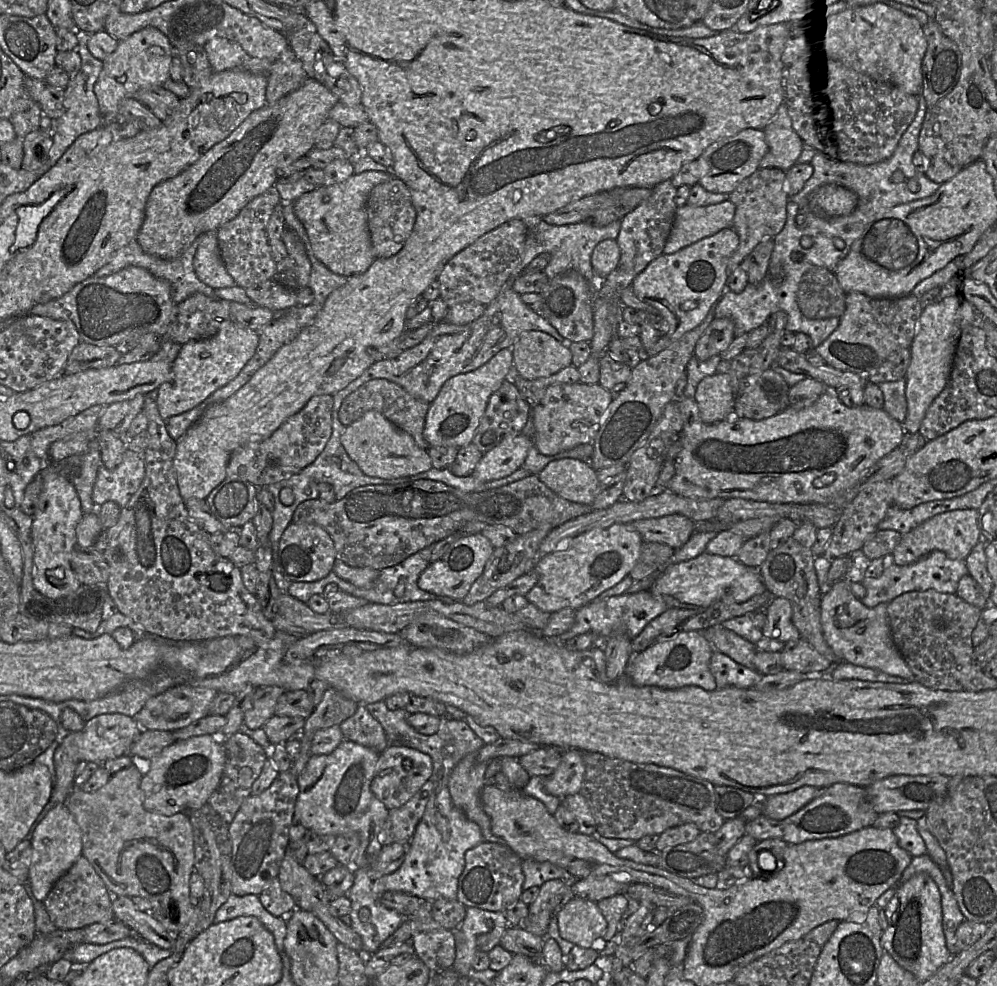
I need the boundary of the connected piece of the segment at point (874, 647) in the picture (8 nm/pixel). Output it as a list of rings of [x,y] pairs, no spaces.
[[[847,573],[835,581],[821,601],[821,624],[825,639],[840,661],[854,665],[873,668],[886,674],[915,681],[915,676],[895,646],[887,607],[888,603],[880,603],[873,608],[866,607],[856,598],[850,588]]]

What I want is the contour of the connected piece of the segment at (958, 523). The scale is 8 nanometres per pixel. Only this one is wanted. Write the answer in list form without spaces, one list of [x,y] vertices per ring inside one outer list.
[[[978,509],[952,510],[936,515],[903,534],[892,555],[897,565],[912,564],[934,550],[944,552],[951,559],[965,560],[981,540]]]

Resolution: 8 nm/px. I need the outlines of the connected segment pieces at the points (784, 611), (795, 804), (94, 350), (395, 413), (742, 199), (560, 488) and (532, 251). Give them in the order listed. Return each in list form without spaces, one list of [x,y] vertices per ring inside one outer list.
[[[774,597],[765,607],[768,623],[763,628],[763,636],[783,641],[796,642],[802,633],[793,621],[793,603],[783,597]]]
[[[802,786],[791,792],[763,798],[763,815],[774,820],[783,820],[812,801],[819,791],[820,788],[814,786]]]
[[[80,342],[69,355],[63,374],[112,367],[118,363],[121,355],[121,351],[115,346],[96,346]]]
[[[376,378],[362,384],[343,400],[339,409],[339,419],[345,426],[348,426],[361,418],[367,411],[376,410],[397,427],[409,433],[418,446],[427,450],[431,446],[424,438],[423,430],[429,406],[430,402],[414,397],[395,382]]]
[[[758,168],[744,179],[730,194],[735,205],[733,229],[739,236],[739,246],[729,259],[729,273],[763,240],[772,239],[783,228],[788,202],[786,172],[780,168]]]
[[[574,458],[551,461],[537,476],[556,495],[577,504],[591,505],[601,487],[590,463]]]
[[[542,218],[528,222],[528,236],[526,238],[526,248],[522,264],[530,262],[541,253],[549,253],[551,258],[544,272],[551,280],[558,275],[571,271],[581,274],[595,290],[598,285],[598,278],[591,265],[591,254],[595,246],[606,239],[618,237],[621,227],[621,220],[613,221],[606,226],[595,226],[590,222],[578,222],[565,225],[553,225],[547,223]]]

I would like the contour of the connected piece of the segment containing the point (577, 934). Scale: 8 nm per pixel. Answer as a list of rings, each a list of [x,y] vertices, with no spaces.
[[[574,897],[557,914],[560,936],[582,948],[600,947],[607,922],[597,903]]]

